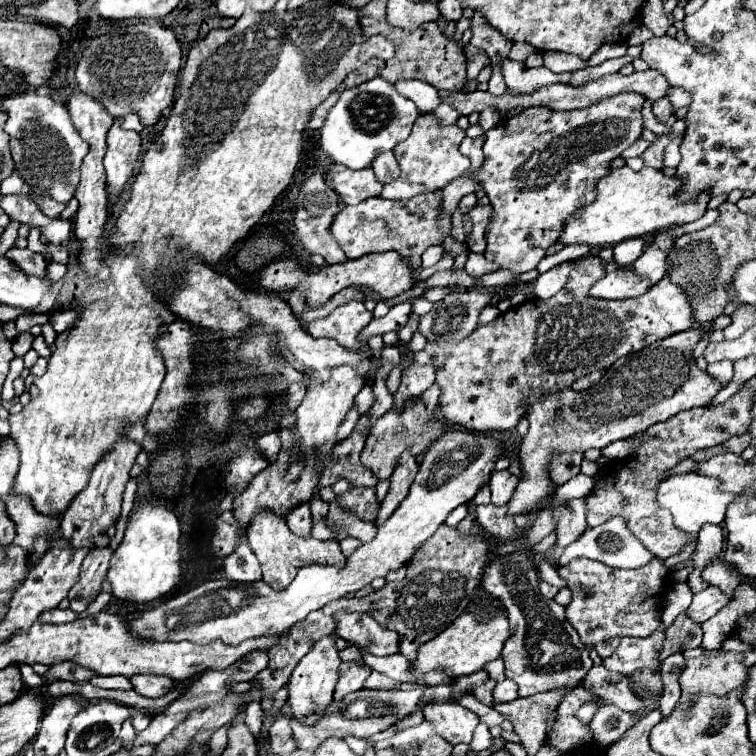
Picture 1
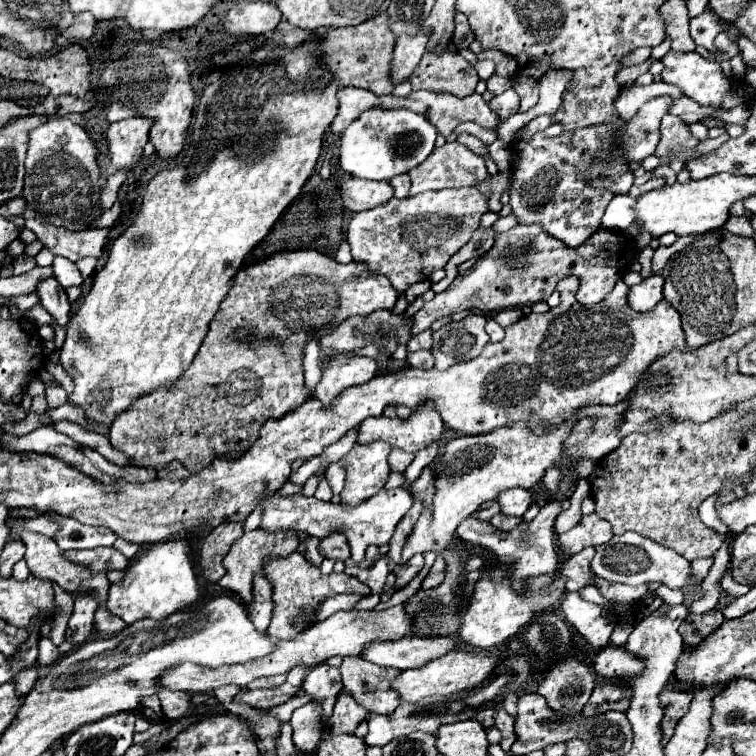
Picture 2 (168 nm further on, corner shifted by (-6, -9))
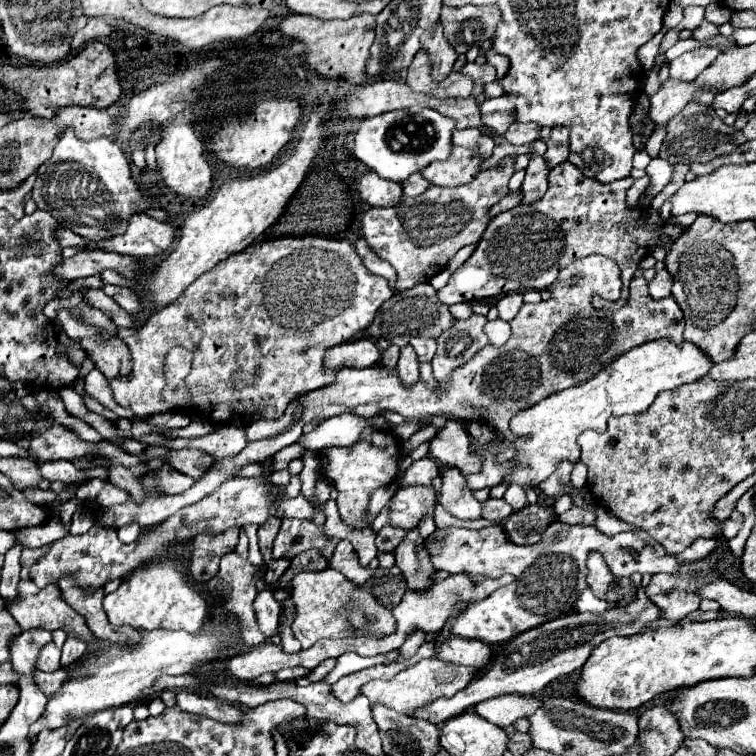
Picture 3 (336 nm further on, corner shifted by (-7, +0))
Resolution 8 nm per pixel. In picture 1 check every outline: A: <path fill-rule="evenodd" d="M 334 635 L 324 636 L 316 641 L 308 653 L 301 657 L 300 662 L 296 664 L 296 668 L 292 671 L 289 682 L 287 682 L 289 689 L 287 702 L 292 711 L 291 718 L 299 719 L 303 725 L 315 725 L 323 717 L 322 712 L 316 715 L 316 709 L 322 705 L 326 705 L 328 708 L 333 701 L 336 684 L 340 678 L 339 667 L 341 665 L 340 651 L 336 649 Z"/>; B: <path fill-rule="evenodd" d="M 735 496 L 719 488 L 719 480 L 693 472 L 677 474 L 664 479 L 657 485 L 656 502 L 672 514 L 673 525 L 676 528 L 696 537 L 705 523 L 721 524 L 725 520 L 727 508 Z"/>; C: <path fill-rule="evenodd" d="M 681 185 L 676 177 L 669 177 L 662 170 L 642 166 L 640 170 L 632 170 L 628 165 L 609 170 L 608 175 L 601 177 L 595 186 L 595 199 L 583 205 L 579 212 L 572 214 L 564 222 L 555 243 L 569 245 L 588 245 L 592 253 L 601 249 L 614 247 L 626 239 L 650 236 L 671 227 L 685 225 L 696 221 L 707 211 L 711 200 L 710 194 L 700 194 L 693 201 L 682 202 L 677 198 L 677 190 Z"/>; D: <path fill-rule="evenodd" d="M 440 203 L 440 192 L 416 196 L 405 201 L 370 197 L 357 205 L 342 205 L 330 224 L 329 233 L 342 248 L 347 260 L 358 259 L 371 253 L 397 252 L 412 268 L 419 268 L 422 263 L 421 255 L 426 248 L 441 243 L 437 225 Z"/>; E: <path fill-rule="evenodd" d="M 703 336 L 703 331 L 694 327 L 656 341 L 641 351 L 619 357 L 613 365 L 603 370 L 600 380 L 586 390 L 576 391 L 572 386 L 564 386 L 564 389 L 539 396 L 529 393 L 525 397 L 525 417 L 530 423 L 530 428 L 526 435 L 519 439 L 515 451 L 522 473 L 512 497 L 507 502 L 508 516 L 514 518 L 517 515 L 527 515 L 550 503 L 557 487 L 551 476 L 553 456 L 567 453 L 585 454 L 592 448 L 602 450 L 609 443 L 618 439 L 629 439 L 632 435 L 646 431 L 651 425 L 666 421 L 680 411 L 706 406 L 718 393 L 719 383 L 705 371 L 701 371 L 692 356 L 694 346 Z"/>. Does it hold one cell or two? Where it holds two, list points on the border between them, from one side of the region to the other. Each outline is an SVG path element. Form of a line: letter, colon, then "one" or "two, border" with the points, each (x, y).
A: one
B: one
C: one
D: one
E: one

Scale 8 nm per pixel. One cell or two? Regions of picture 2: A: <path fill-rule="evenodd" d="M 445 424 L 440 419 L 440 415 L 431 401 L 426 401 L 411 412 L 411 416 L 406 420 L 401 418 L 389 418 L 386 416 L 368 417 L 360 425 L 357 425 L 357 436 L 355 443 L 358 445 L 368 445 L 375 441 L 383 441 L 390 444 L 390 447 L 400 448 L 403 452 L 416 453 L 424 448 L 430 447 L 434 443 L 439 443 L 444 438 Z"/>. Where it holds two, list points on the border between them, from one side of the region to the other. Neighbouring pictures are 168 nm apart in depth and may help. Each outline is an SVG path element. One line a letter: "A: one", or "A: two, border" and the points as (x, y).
A: one

